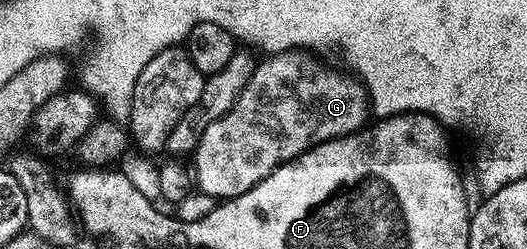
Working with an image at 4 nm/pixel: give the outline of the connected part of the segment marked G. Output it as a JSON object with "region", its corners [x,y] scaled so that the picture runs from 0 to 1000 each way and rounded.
{"region":[[[569,209],[514,217],[484,261],[448,418],[440,418],[440,434],[425,450],[417,482],[395,498],[387,546],[380,546],[380,578],[364,622],[364,731],[378,767],[408,803],[446,795],[471,771],[471,755],[493,739],[493,723],[510,707],[524,671],[565,635],[579,602],[590,602],[609,570],[668,538],[696,502],[698,410],[693,365],[674,317],[653,313],[630,281],[615,281],[584,233],[590,229]]]}

